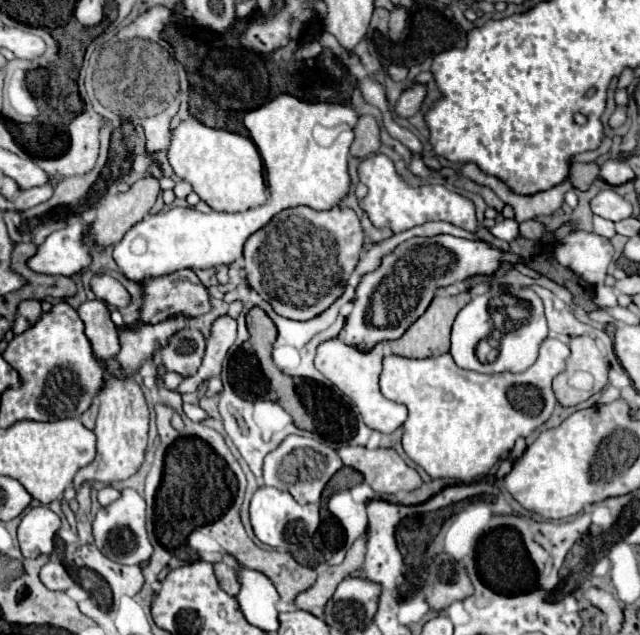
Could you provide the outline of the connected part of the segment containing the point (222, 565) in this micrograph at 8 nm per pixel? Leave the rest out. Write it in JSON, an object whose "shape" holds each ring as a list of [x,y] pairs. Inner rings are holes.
{"shape":[[[221,560],[221,562],[213,564],[213,570],[215,570],[215,576],[217,576],[221,588],[227,594],[231,594],[233,598],[237,598],[237,588],[239,588],[239,584],[237,584],[237,568],[233,564],[227,564],[227,562]]]}

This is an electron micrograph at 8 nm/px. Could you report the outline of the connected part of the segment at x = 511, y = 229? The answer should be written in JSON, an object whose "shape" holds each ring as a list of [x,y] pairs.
{"shape":[[[503,220],[501,224],[495,224],[495,226],[491,228],[491,234],[497,236],[497,238],[501,238],[501,240],[511,242],[511,240],[515,240],[515,236],[519,234],[519,228],[517,228],[517,222],[515,222],[515,220]]]}

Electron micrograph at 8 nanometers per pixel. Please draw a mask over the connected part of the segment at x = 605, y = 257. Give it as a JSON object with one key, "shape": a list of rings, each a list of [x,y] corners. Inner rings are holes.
{"shape":[[[577,230],[559,240],[555,258],[559,264],[571,268],[579,278],[593,286],[601,286],[613,258],[613,246],[603,236]]]}

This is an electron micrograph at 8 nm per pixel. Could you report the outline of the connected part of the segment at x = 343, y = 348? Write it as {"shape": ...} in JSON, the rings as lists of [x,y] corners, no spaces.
{"shape":[[[333,338],[317,348],[315,366],[323,376],[327,376],[331,380],[332,387],[336,386],[336,389],[341,390],[344,395],[351,398],[351,411],[357,412],[357,416],[362,416],[362,421],[371,430],[377,430],[383,434],[393,434],[407,420],[407,408],[403,404],[387,400],[381,394],[381,390],[379,390],[381,360],[383,360],[383,344],[375,346],[375,350],[365,354],[353,346],[343,344],[339,338]]]}

